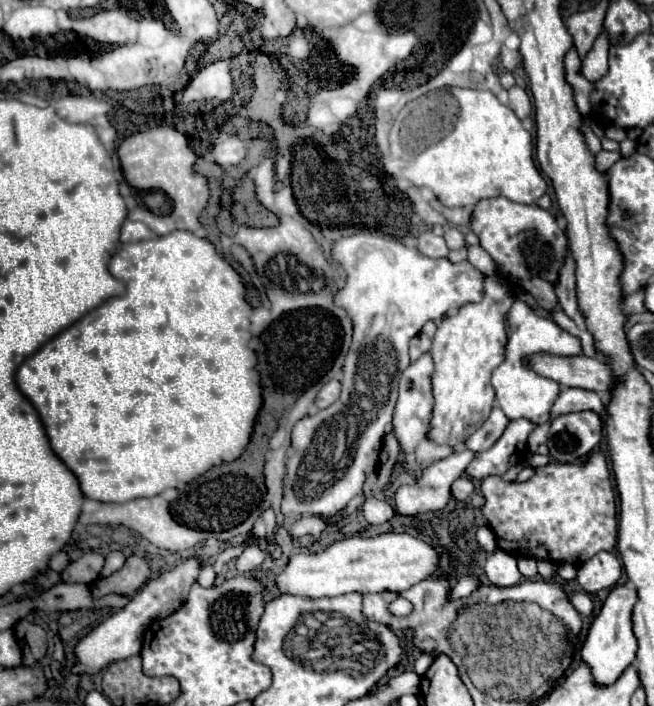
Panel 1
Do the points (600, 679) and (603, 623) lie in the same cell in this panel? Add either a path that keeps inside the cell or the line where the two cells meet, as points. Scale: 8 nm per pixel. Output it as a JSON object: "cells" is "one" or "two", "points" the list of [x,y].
{"cells":"one","points":[[596,643]]}

